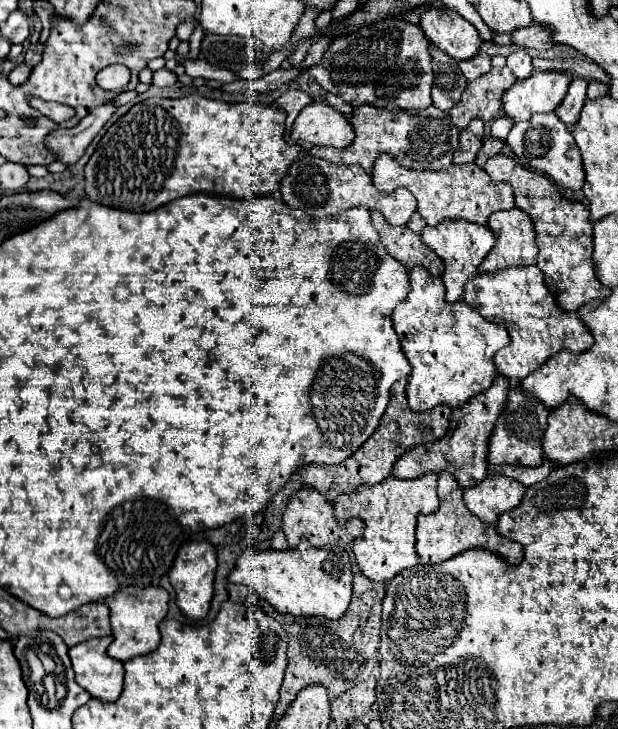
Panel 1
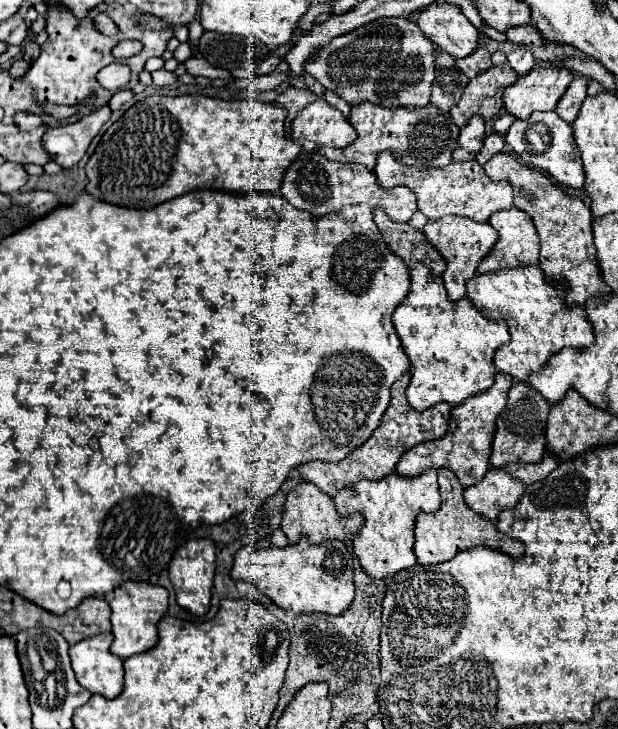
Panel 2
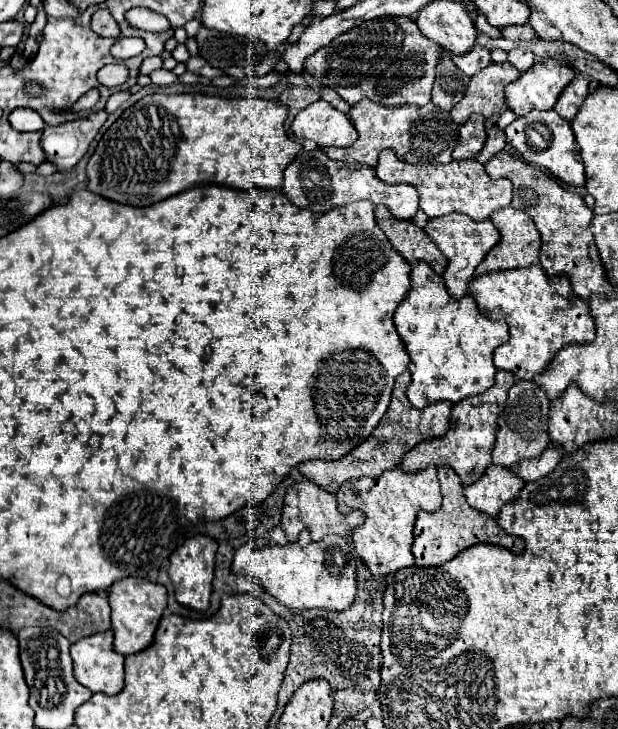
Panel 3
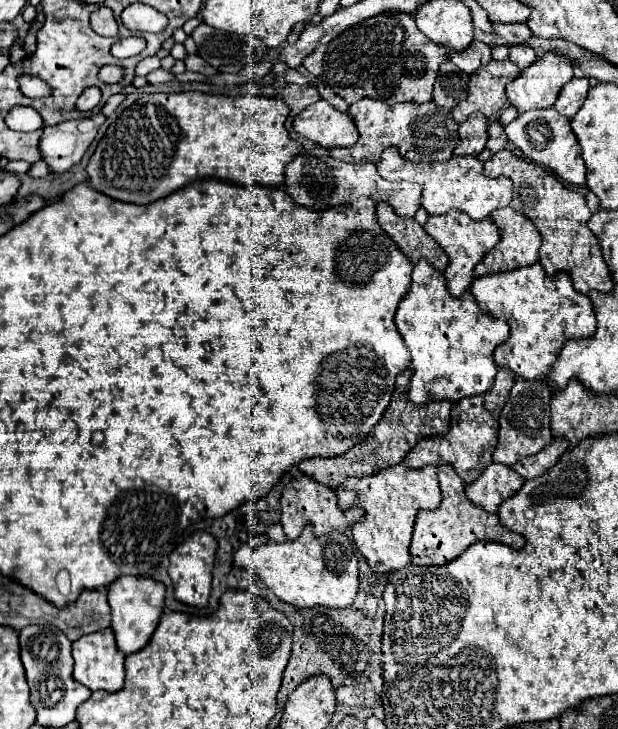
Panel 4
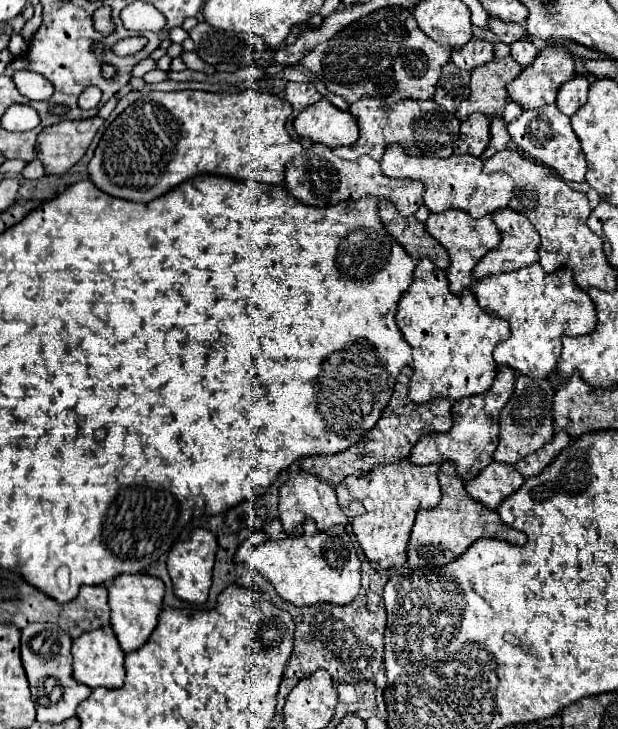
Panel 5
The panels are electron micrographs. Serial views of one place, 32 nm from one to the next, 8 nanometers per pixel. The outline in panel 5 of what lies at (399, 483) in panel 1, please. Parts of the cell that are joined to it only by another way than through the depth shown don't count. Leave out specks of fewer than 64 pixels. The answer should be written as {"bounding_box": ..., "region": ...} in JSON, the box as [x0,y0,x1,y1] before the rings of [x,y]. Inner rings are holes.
{"bounding_box":[336,458,440,572],"region":[[[404,458],[400,464],[396,462],[388,466],[376,466],[372,474],[360,478],[348,476],[344,482],[340,482],[340,486],[336,486],[336,492],[342,494],[338,496],[340,504],[350,504],[358,500],[366,508],[366,514],[352,522],[352,532],[356,534],[358,544],[374,570],[382,572],[406,564],[406,546],[410,540],[416,512],[420,508],[436,508],[440,502],[440,486],[436,476],[438,468],[440,464],[412,466]]]}

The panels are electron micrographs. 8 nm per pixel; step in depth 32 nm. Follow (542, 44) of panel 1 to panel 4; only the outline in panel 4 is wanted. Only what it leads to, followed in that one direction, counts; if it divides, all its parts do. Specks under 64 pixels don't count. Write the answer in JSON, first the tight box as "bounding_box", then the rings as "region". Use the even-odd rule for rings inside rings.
{"bounding_box":[492,24,532,44],"region":[[[492,24],[496,34],[502,36],[504,40],[508,40],[510,44],[518,44],[518,42],[526,42],[532,38],[532,32],[526,24],[506,24],[506,26],[496,26]]]}

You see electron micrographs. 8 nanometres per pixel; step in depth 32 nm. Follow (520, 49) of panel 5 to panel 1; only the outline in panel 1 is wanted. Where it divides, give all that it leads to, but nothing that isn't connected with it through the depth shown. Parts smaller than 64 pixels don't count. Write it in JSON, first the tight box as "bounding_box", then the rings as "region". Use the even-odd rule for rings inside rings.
{"bounding_box":[506,50,532,80],"region":[[[516,50],[506,58],[506,66],[512,70],[516,80],[524,80],[532,74],[532,58],[524,50]]]}

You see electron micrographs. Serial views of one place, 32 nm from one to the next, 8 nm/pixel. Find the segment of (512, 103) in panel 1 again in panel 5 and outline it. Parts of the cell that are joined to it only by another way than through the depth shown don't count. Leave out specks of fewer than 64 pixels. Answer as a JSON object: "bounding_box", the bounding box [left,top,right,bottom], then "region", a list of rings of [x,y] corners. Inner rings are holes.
{"bounding_box":[506,44,576,110],"region":[[[550,44],[536,56],[532,66],[524,68],[520,72],[520,76],[516,76],[512,82],[506,84],[506,90],[508,90],[508,96],[512,102],[520,104],[524,110],[532,110],[532,108],[540,108],[546,104],[554,104],[558,88],[574,76],[576,76],[574,74],[574,58],[570,56],[570,52],[564,46]]]}

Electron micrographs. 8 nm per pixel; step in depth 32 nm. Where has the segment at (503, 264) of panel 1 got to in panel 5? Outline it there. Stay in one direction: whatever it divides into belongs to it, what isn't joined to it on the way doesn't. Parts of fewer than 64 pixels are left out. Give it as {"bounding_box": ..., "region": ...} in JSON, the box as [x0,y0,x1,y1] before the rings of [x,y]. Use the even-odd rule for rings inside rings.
{"bounding_box":[472,208,540,280],"region":[[[502,208],[502,210],[496,210],[496,212],[492,214],[492,220],[496,222],[496,226],[498,226],[498,230],[500,230],[502,240],[500,240],[500,244],[498,244],[494,250],[490,250],[490,252],[474,266],[474,270],[472,270],[474,280],[480,280],[480,278],[492,276],[492,274],[512,272],[512,270],[518,270],[518,268],[524,268],[524,266],[530,266],[530,264],[538,262],[540,234],[536,232],[536,228],[532,226],[532,222],[530,222],[524,214],[520,214],[520,212],[512,210],[512,208]]]}

